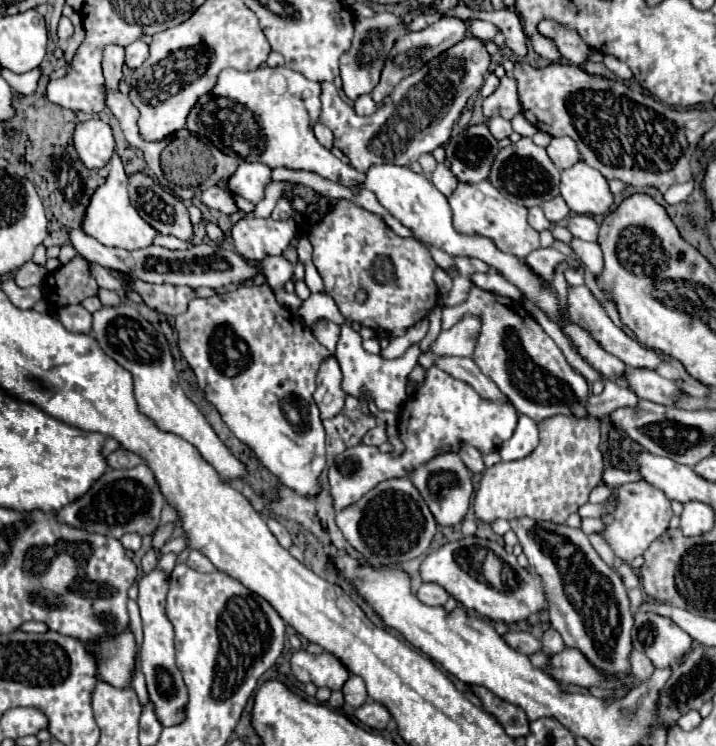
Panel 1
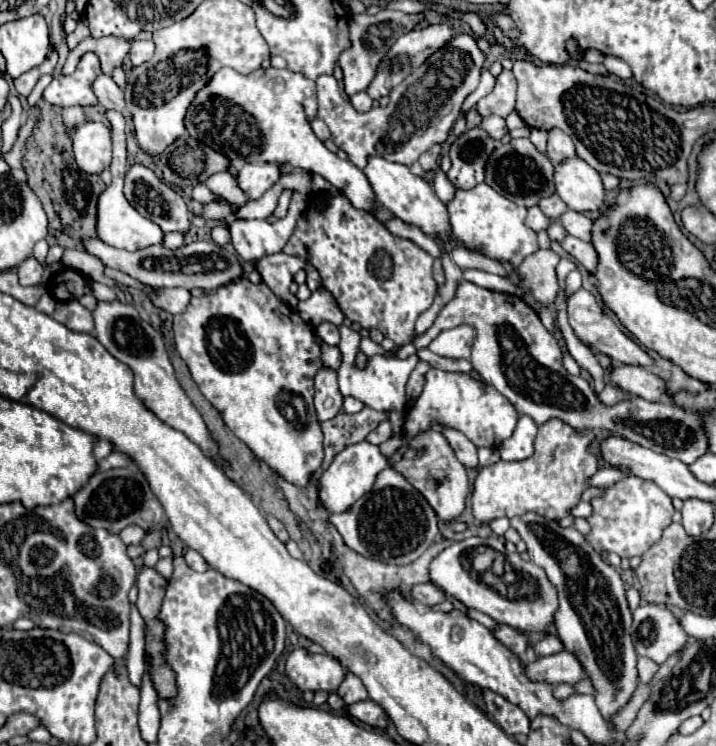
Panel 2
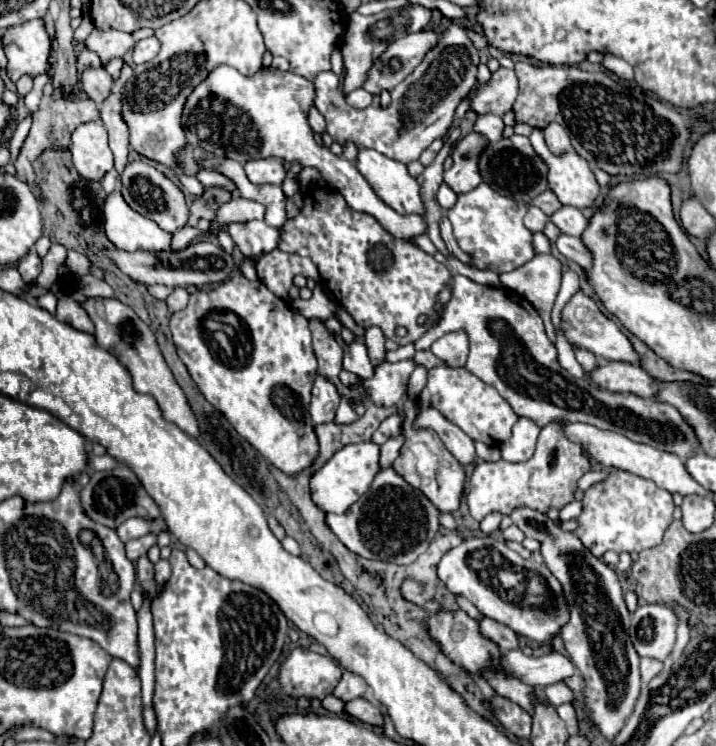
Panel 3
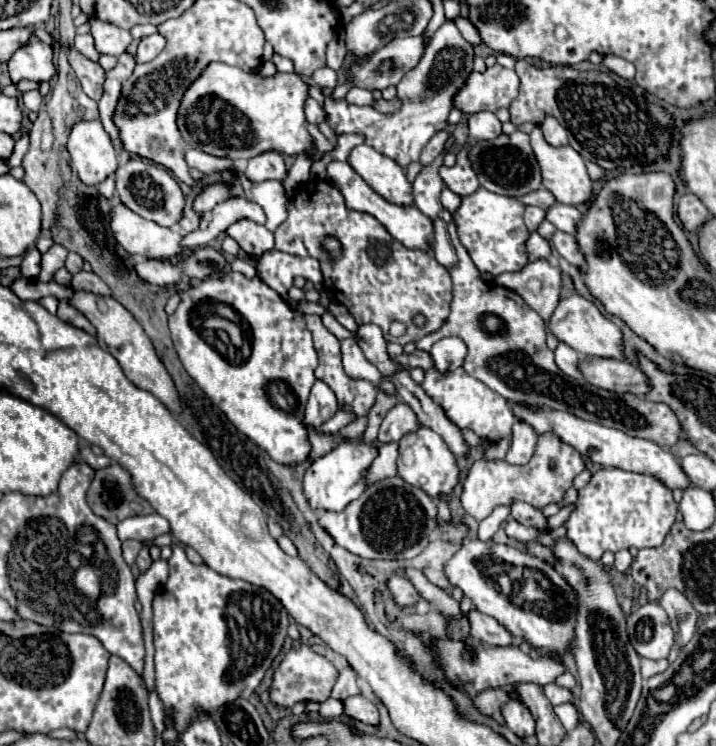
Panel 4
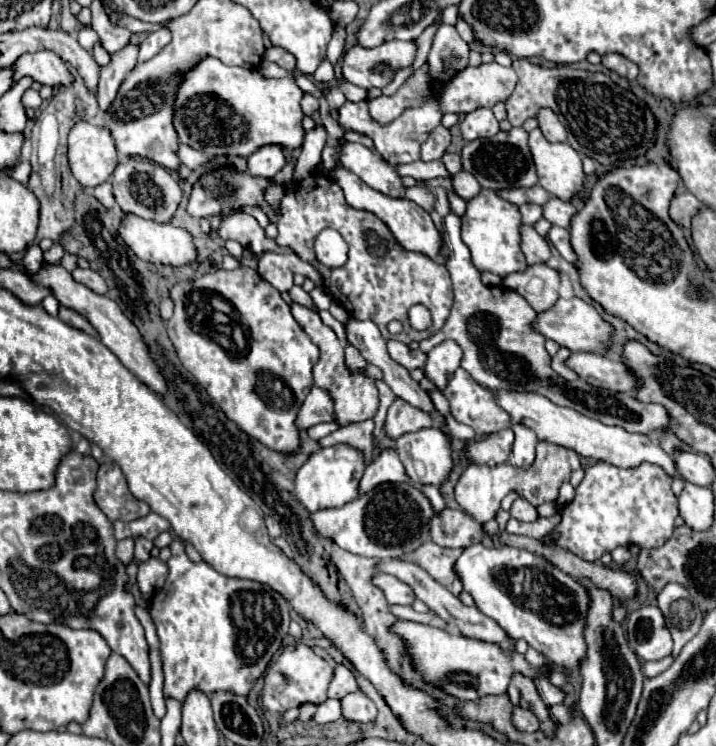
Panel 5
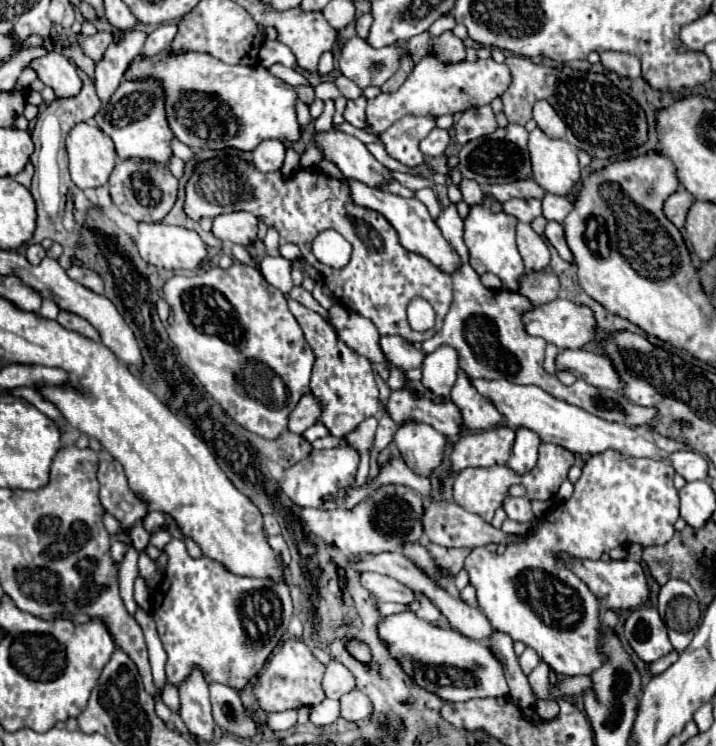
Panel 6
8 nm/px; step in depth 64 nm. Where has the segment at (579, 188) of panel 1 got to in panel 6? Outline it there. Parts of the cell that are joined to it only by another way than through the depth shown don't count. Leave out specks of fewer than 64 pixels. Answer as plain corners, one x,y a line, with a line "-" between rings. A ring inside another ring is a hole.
540,128
530,132
528,140
534,180
556,196
566,196
580,180
576,150
566,140
548,138

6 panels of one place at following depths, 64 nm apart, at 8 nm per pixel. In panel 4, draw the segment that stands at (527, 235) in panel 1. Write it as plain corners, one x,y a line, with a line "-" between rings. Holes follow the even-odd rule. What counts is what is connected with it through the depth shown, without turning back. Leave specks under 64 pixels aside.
478,188
470,196
462,196
462,202
456,212
452,212
452,220
458,228
458,240
466,252
470,252
472,262
480,272
490,272
494,276
502,272
516,272
528,264
526,240
530,236
528,228
522,220
524,204
510,196
494,194
486,188

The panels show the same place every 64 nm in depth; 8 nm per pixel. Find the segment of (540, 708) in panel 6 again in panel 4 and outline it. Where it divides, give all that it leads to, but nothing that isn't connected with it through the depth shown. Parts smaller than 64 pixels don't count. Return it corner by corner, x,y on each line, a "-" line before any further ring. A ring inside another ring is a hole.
570,702
560,704
560,706
554,708
554,712
556,712
556,716
560,718
560,722
564,724
566,730
574,730
578,726
578,710
576,710
574,704
570,704

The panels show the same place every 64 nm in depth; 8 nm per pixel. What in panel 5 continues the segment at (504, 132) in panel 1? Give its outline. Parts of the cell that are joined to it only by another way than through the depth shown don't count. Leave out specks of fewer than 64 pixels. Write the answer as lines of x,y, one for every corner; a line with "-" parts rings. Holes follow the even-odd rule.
478,108
470,114
466,114
464,122
460,124
464,140
476,140
476,138
490,138
500,132
498,120
494,118
490,108

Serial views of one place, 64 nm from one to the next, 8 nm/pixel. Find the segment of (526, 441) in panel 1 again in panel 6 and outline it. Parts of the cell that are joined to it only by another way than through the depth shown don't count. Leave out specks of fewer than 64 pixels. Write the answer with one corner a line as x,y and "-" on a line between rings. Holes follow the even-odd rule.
516,428
516,442
508,460
508,466
518,472
530,472
536,466
538,460
538,446
540,446
540,438
536,432
530,432
528,428

